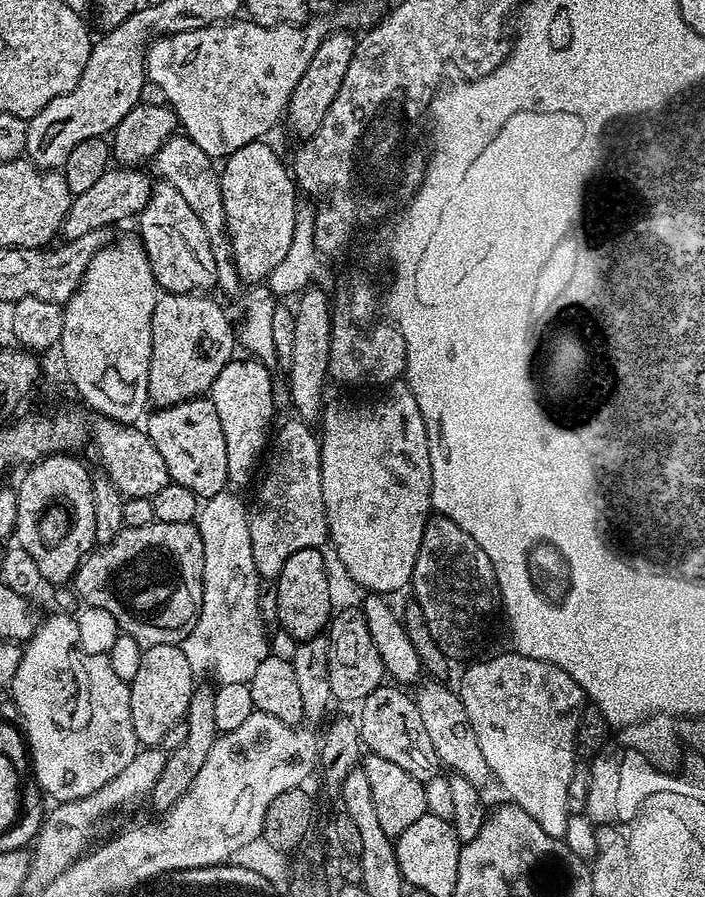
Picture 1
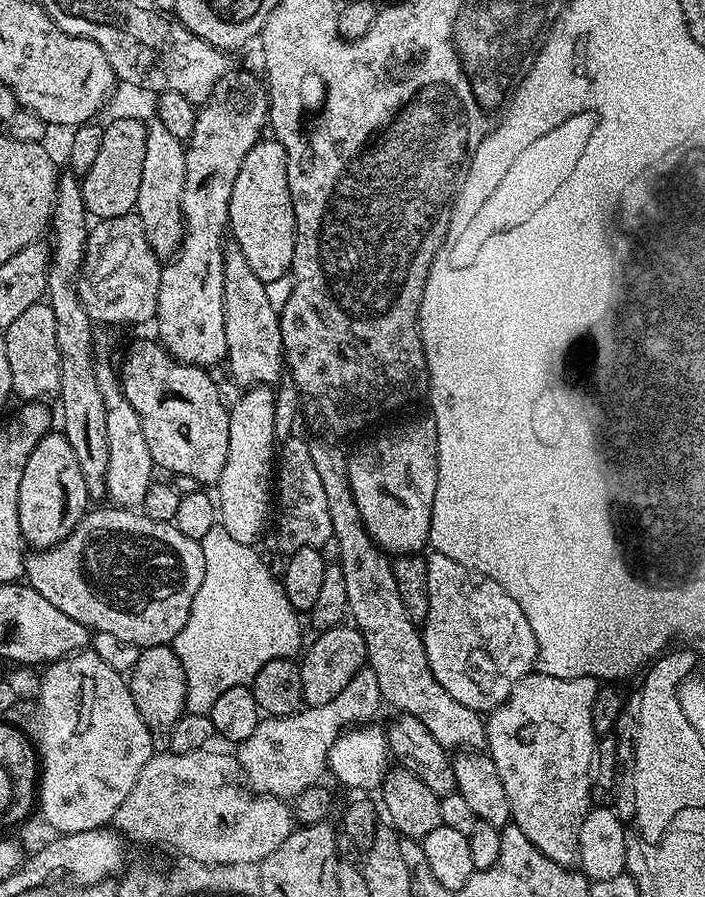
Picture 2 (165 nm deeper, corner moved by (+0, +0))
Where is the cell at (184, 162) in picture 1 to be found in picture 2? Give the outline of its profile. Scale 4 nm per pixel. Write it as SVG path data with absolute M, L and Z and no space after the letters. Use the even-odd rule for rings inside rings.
M234 242L224 245L222 266L222 298L226 322L226 365L232 376L243 386L272 386L279 381L286 368L280 314L266 298L266 284L250 270L242 250Z

